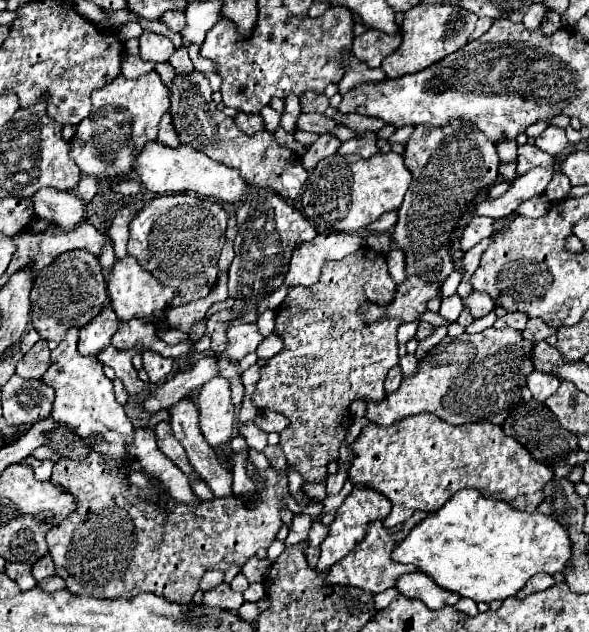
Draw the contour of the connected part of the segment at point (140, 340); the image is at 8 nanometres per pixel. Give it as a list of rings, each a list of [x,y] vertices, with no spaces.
[[[131,319],[127,323],[119,323],[117,333],[111,339],[111,345],[115,349],[131,349],[131,347],[145,347],[155,353],[161,353],[163,357],[185,357],[191,351],[191,341],[183,341],[179,345],[167,345],[155,335],[155,329],[151,323],[143,323],[143,319]]]

